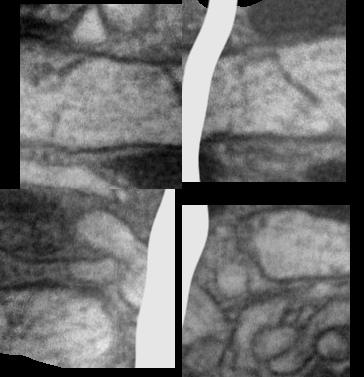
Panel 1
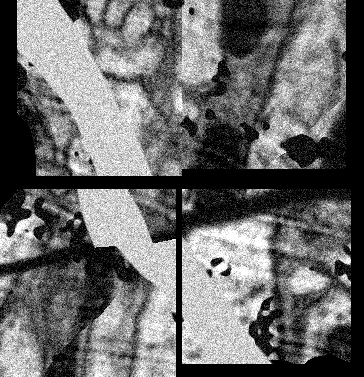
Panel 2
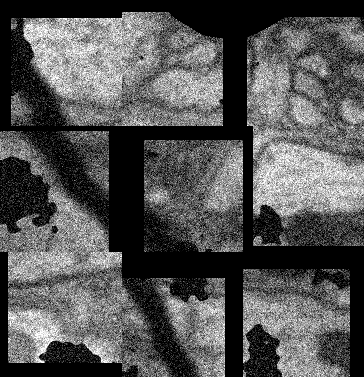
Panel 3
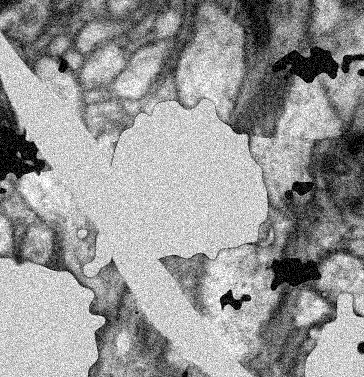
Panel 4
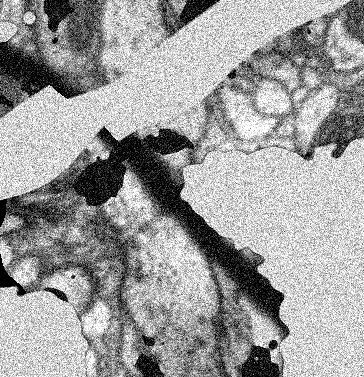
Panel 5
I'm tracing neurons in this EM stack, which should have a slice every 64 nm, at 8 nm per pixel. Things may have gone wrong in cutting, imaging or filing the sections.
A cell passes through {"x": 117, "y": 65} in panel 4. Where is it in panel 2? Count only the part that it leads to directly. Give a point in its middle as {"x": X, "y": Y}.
{"x": 140, "y": 19}

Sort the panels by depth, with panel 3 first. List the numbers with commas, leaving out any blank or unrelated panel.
3, 2, 1, 5, 4

